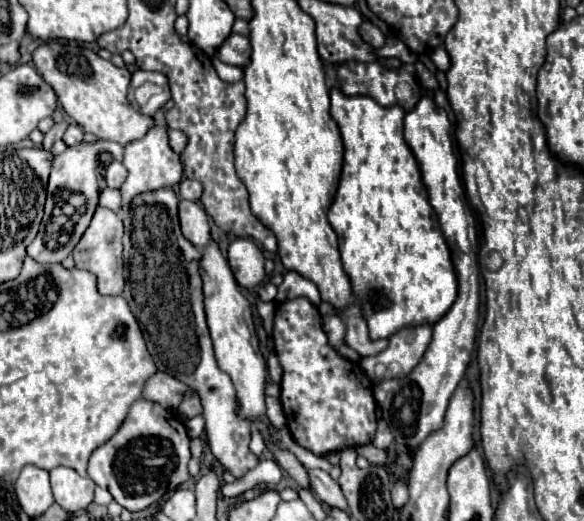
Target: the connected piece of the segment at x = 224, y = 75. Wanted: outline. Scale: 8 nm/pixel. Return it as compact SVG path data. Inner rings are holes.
M214 59L214 69L216 69L216 73L218 73L218 77L220 77L222 81L234 83L234 81L240 81L240 79L242 79L242 67L222 63L220 59Z

